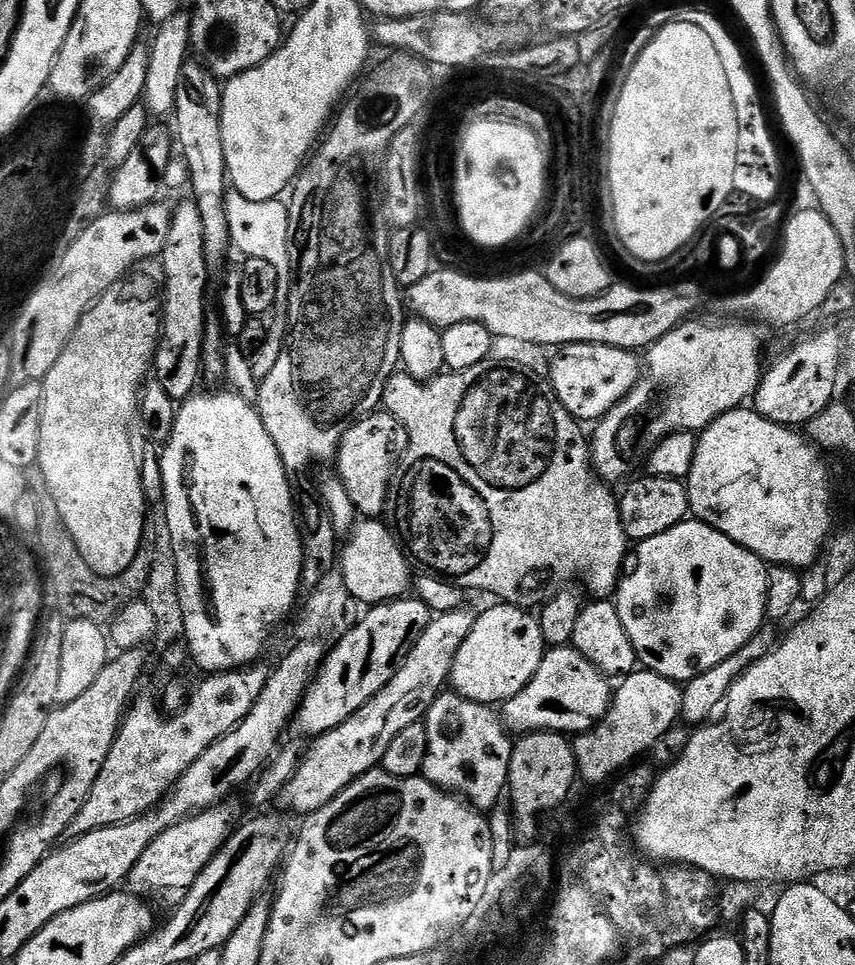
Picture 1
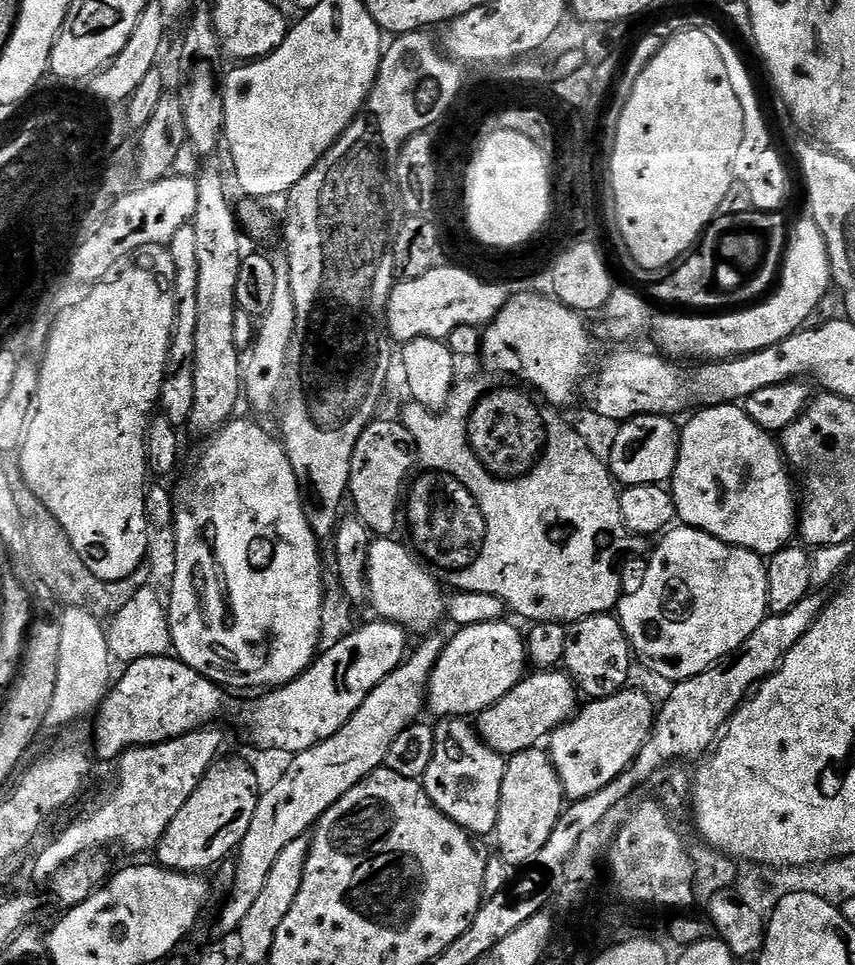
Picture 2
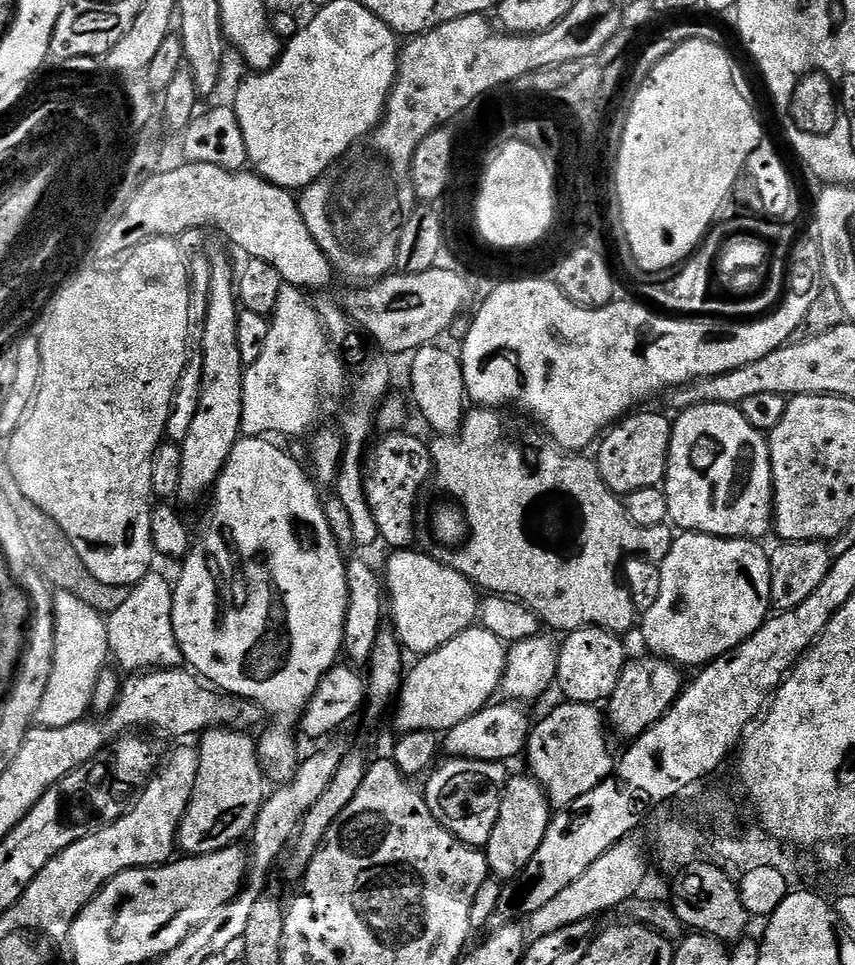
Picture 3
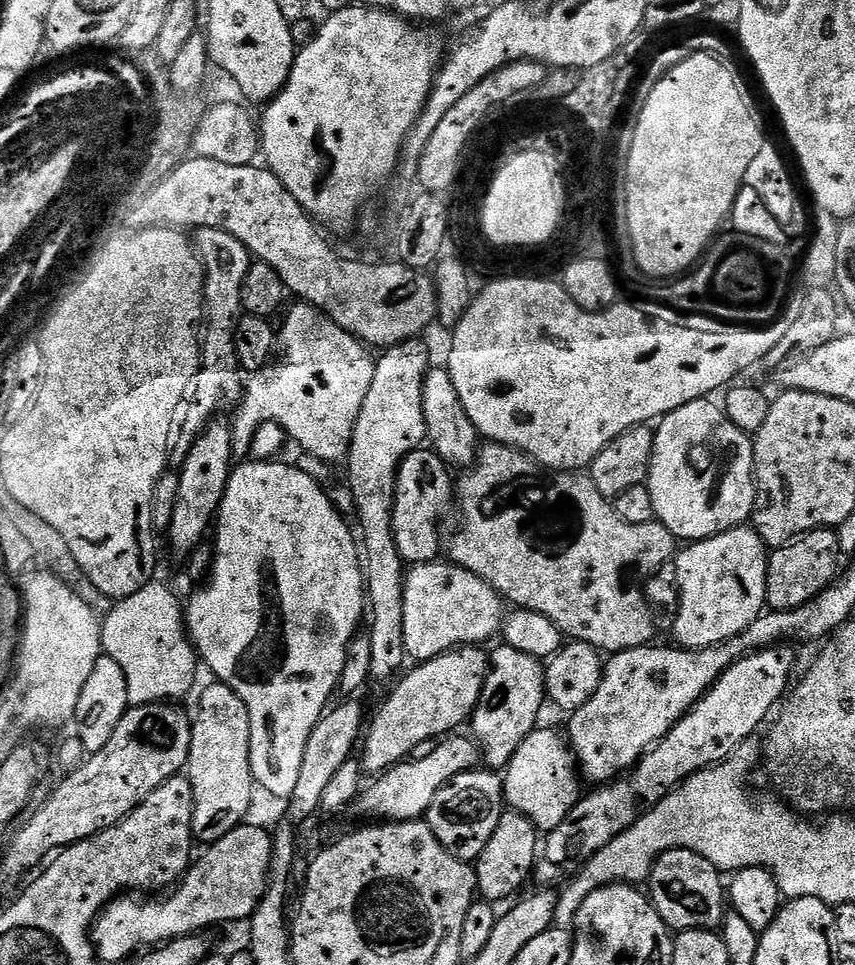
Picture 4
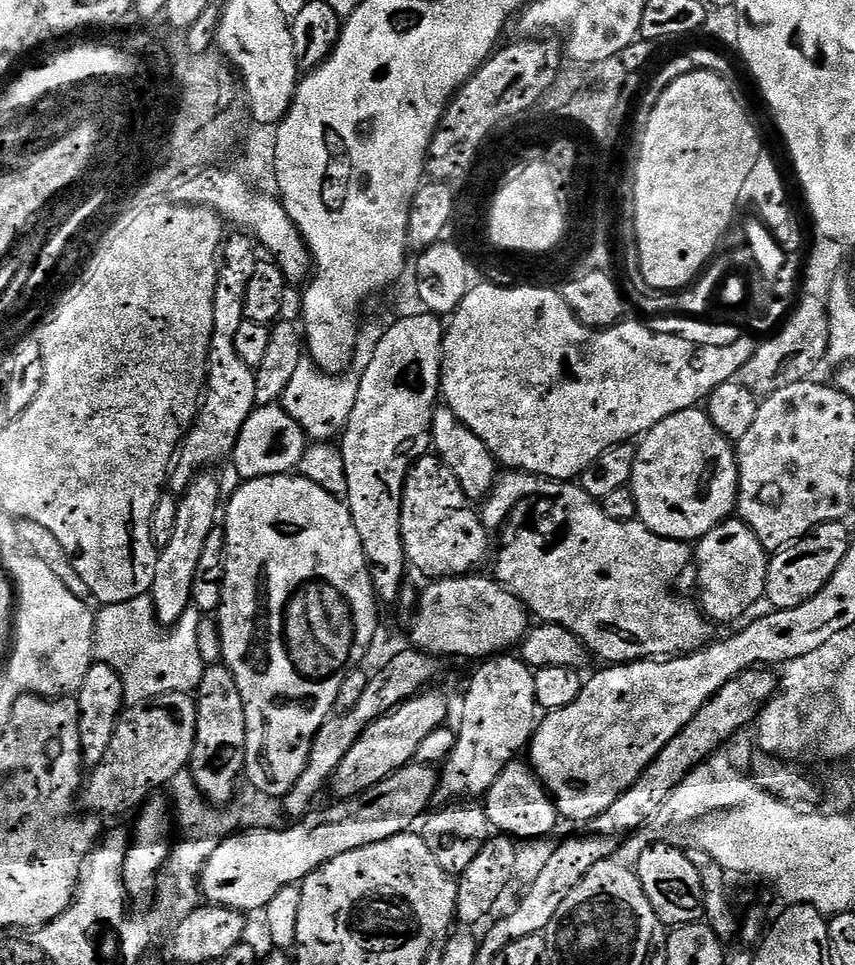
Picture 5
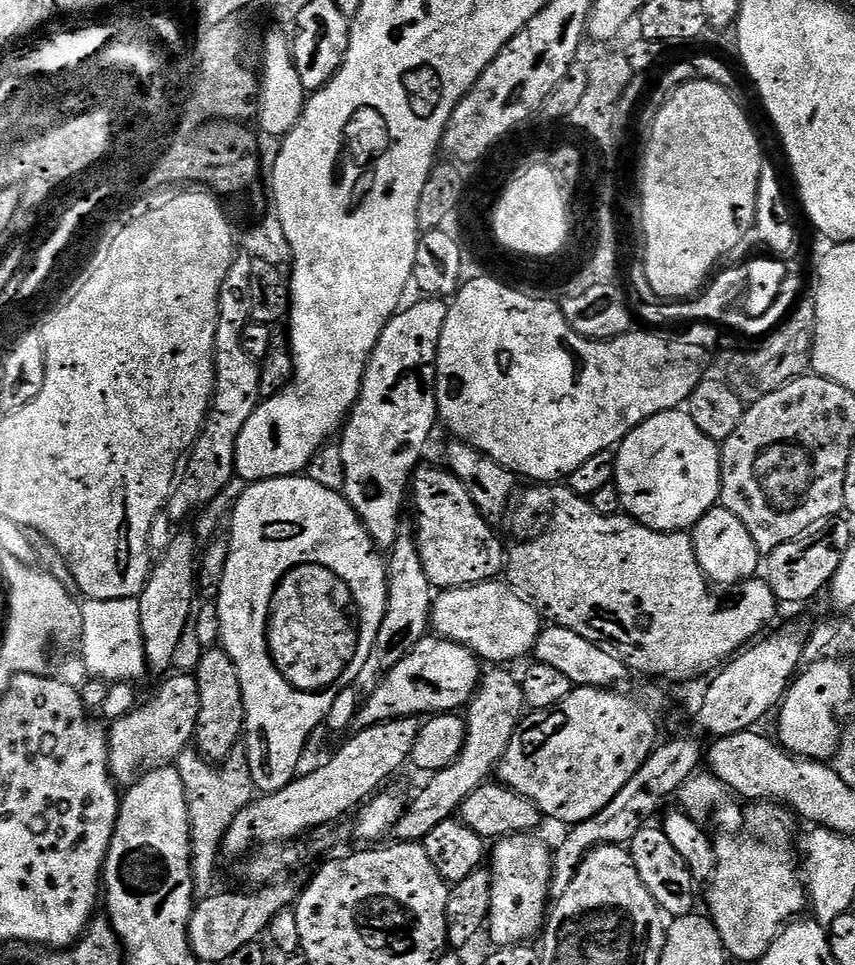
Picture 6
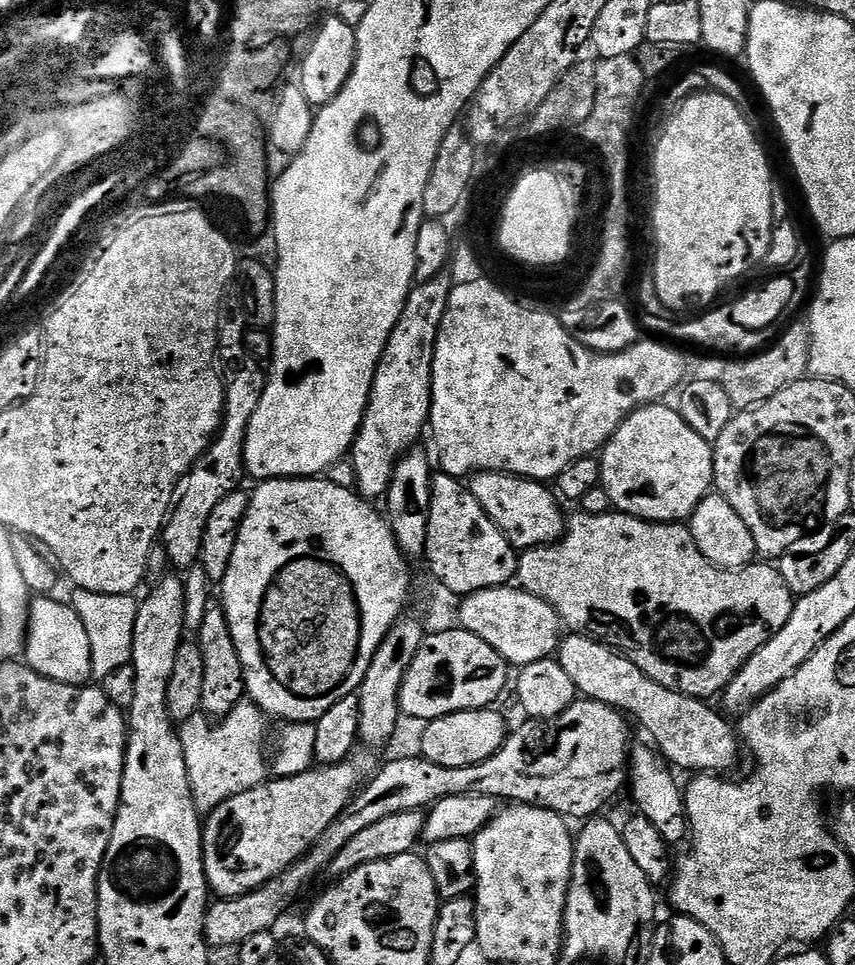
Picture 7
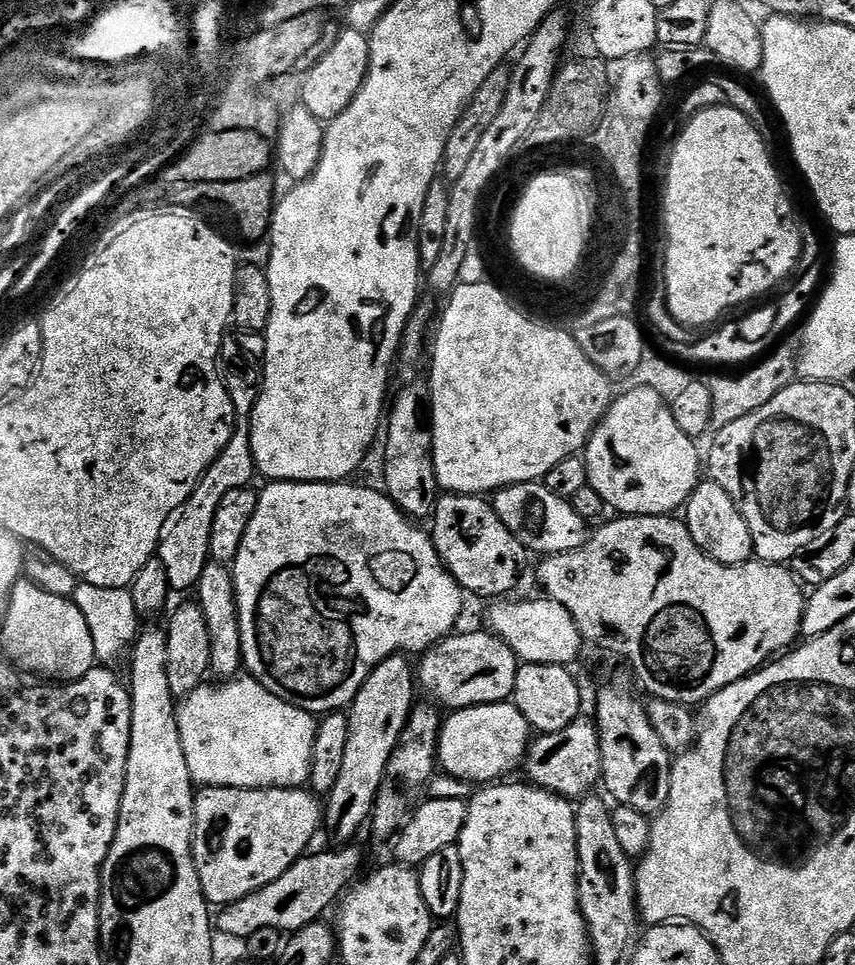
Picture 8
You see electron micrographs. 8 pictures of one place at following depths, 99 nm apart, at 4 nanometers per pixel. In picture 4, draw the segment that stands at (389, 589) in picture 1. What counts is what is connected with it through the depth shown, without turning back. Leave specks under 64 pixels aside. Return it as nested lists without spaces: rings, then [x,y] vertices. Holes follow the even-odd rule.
[[[429,562],[426,564],[415,565],[405,575],[404,578],[404,633],[406,634],[406,650],[408,651],[408,656],[416,662],[423,662],[425,660],[432,660],[436,656],[440,656],[444,652],[453,651],[457,646],[480,646],[485,642],[483,640],[488,640],[492,635],[499,633],[501,631],[504,617],[506,615],[506,604],[502,599],[499,592],[494,591],[494,589],[486,583],[482,578],[478,578],[474,573],[467,572],[465,568],[457,568],[455,564],[451,562]]]

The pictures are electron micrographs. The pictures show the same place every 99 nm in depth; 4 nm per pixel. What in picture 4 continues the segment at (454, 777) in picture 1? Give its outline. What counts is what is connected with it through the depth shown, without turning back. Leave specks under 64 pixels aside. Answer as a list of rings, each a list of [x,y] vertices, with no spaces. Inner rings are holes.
[[[473,770],[458,774],[430,802],[426,822],[442,842],[442,846],[454,858],[465,862],[474,862],[486,850],[486,842],[490,842],[490,834],[498,826],[502,813],[505,811],[504,782],[495,771]]]

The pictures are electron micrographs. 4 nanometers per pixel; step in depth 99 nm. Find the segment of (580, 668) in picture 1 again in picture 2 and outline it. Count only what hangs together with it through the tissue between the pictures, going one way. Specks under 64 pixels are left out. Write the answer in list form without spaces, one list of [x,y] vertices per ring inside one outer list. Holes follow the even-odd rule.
[[[536,670],[533,673],[533,676],[532,673],[525,675],[520,684],[510,690],[510,694],[503,696],[493,708],[486,709],[478,717],[481,738],[505,758],[543,745],[561,724],[572,719],[578,711],[578,689],[567,671]]]

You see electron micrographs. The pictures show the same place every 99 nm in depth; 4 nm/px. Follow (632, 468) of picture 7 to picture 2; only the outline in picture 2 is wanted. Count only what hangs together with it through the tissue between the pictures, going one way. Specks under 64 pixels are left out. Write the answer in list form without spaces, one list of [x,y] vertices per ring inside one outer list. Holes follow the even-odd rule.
[[[739,403],[719,404],[713,408],[702,408],[699,409],[691,419],[692,418],[693,420],[690,421],[688,425],[683,425],[680,433],[678,466],[674,470],[674,474],[670,481],[670,491],[676,503],[676,515],[679,523],[690,528],[696,528],[700,532],[710,534],[714,538],[718,538],[727,544],[732,544],[736,548],[750,550],[761,558],[770,558],[776,552],[780,552],[784,548],[789,547],[789,545],[793,543],[794,537],[798,532],[798,496],[794,491],[794,480],[790,475],[790,469],[784,459],[784,454],[778,443],[777,437],[771,432],[762,430],[762,426],[755,424],[744,412],[743,407],[741,407]]]

